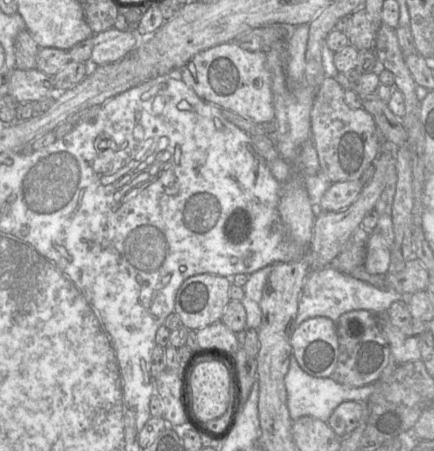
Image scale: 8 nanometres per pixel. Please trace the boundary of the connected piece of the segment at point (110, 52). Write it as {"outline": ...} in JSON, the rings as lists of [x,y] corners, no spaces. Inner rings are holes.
{"outline":[[[112,27],[92,35],[93,49],[90,66],[117,62],[127,56],[140,42],[136,32],[119,31]]]}

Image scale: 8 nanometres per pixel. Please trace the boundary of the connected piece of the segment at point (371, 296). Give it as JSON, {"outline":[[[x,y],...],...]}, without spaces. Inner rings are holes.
{"outline":[[[334,266],[311,269],[300,295],[295,327],[309,318],[325,316],[336,321],[342,314],[353,310],[368,310],[375,314],[387,312],[395,301],[406,301],[409,294],[400,294],[385,287],[385,275],[369,274],[364,268],[358,268],[351,274],[344,274]]]}

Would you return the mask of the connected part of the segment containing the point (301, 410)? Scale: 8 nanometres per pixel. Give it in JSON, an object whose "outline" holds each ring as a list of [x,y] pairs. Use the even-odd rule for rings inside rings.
{"outline":[[[291,353],[288,372],[285,376],[287,405],[292,421],[302,416],[312,416],[327,422],[333,411],[344,401],[365,402],[375,391],[375,383],[362,387],[345,386],[332,377],[315,377],[306,373]]]}

